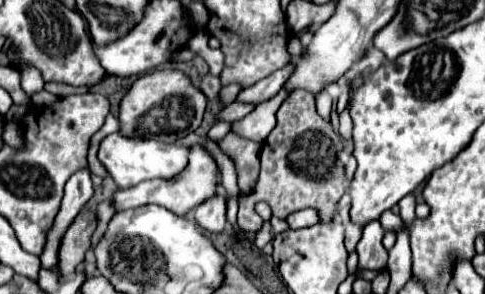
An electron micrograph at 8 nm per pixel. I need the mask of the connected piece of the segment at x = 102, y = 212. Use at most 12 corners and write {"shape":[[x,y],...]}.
{"shape":[[109,201],[97,205],[97,231],[93,243],[105,233],[107,223],[115,215]]}

